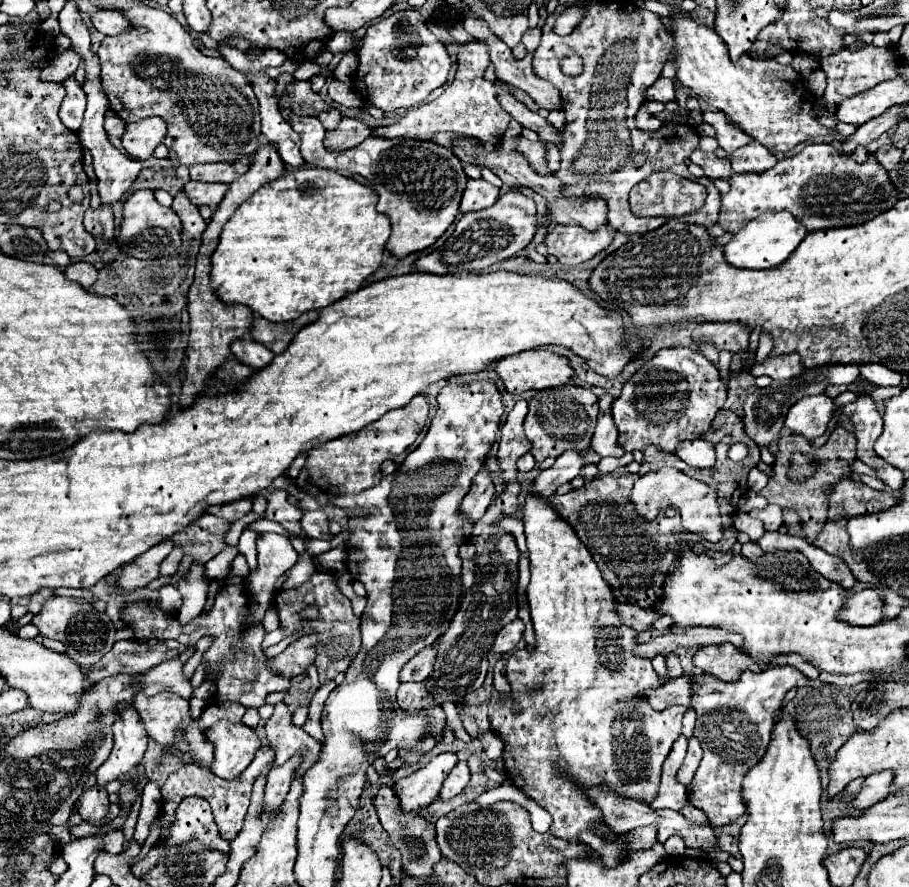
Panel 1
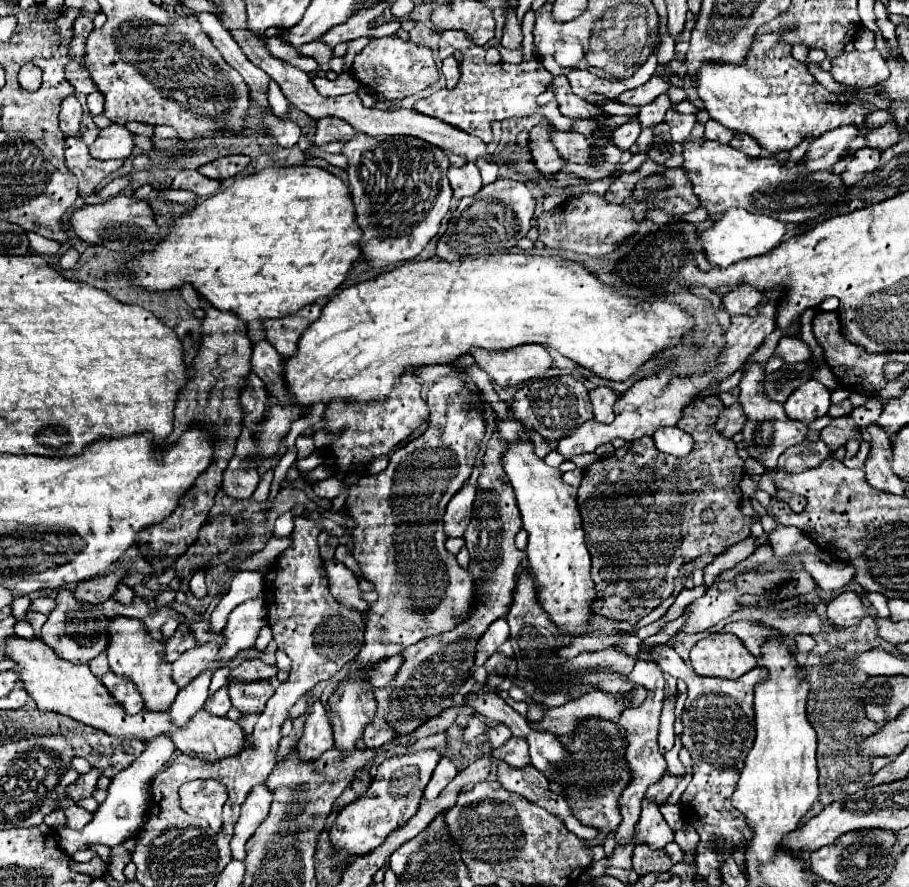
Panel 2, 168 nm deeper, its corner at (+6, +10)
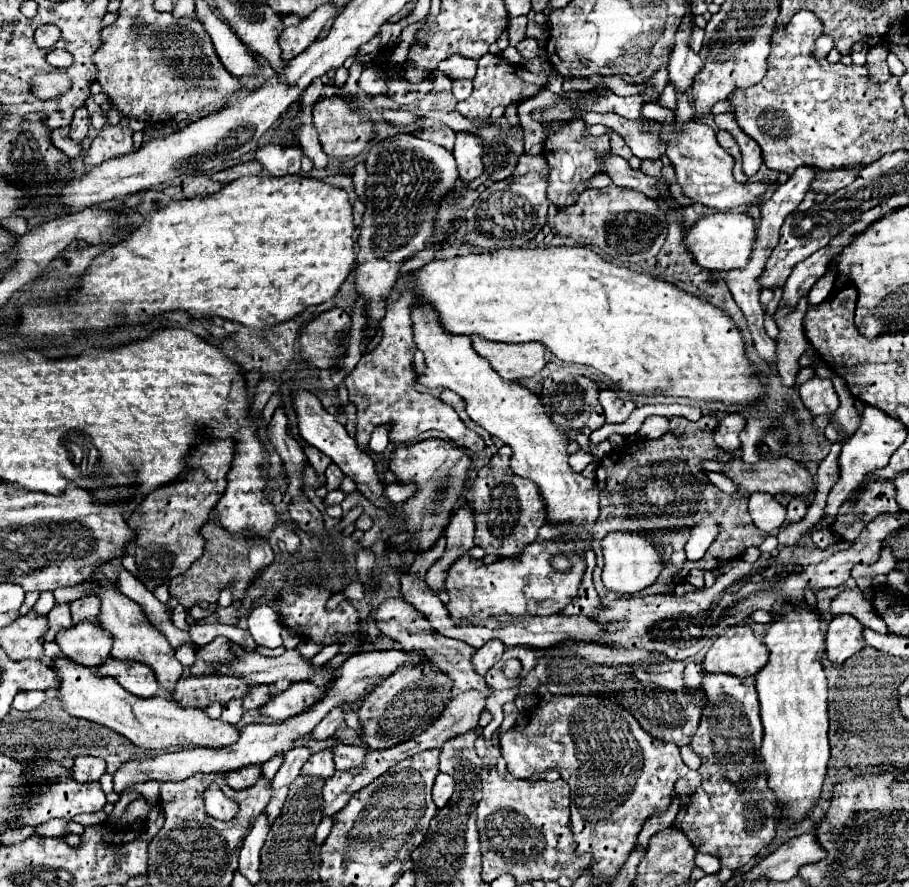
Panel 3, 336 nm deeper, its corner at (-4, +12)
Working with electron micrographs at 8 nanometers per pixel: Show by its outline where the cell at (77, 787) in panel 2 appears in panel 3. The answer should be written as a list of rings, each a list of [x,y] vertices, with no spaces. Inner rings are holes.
[[[76,756],[72,766],[72,778],[78,782],[98,780],[106,772],[106,764],[102,758],[94,756]]]

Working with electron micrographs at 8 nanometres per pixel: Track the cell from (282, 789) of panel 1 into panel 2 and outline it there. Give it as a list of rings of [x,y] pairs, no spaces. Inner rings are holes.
[[[266,782],[254,786],[248,792],[248,796],[246,796],[246,800],[242,804],[242,814],[240,814],[240,818],[238,818],[236,826],[234,826],[234,838],[230,842],[232,858],[244,860],[244,856],[246,856],[244,844],[254,834],[258,824],[266,818],[266,812],[270,810],[270,804],[272,804],[272,792],[266,786]]]

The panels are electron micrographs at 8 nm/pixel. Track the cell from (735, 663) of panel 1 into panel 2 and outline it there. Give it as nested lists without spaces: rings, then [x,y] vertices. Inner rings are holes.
[[[710,634],[690,650],[692,668],[700,676],[738,678],[758,662],[734,634]]]

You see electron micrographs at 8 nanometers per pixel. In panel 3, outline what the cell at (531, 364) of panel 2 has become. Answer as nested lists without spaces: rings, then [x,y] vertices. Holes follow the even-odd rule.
[[[470,336],[474,350],[490,362],[504,380],[520,380],[538,374],[546,366],[546,348],[540,344],[500,344]]]

